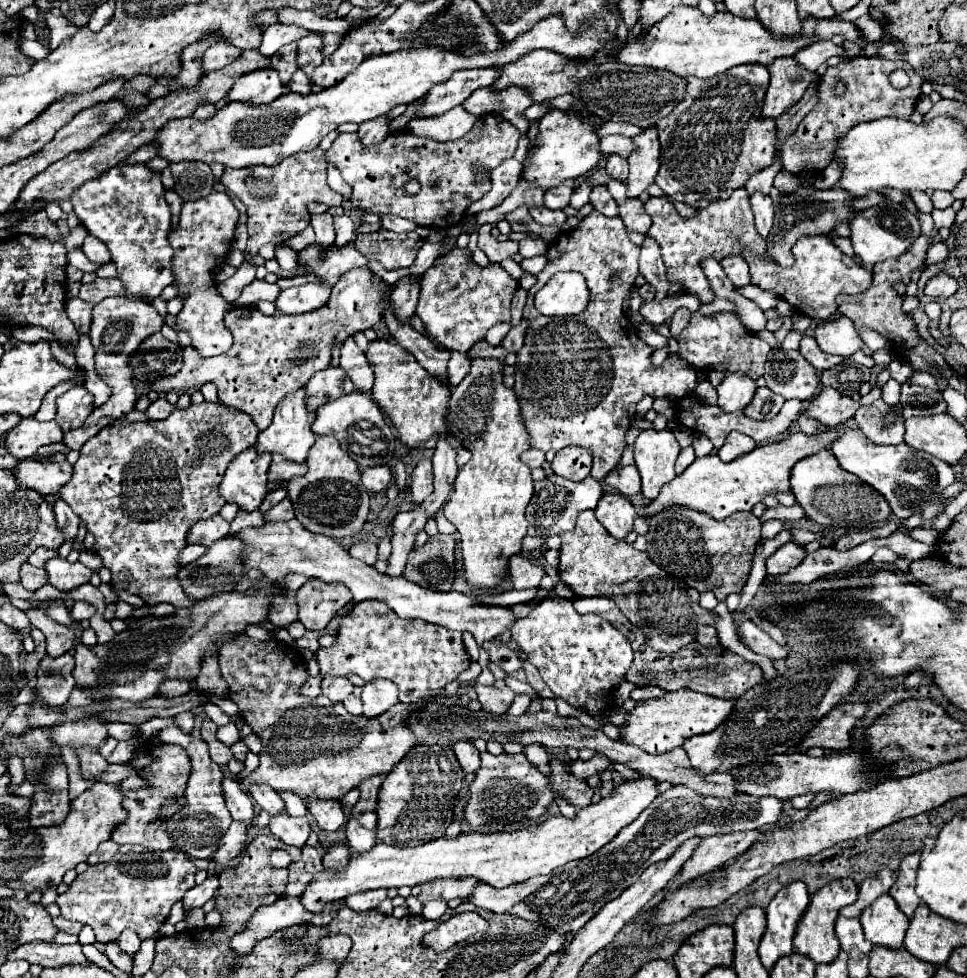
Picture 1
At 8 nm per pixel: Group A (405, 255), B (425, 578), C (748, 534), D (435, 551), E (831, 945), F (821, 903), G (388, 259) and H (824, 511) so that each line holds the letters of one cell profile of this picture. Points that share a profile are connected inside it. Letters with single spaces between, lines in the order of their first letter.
A G
B D
C
E F
H

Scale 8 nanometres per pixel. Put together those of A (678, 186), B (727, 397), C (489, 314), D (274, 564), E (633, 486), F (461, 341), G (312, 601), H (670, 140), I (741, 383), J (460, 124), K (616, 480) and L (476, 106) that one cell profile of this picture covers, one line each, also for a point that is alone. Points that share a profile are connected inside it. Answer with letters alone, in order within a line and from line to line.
A H
B I
C F
D
E K
G
J
L

